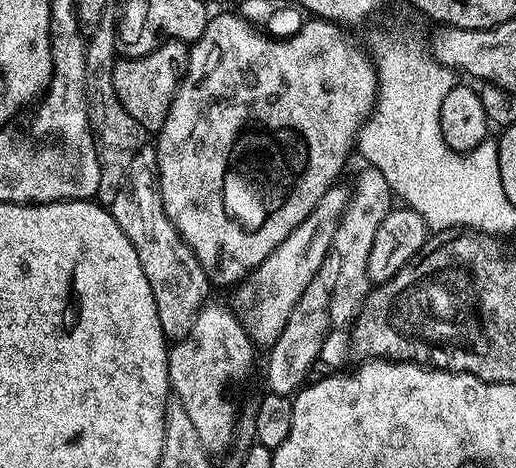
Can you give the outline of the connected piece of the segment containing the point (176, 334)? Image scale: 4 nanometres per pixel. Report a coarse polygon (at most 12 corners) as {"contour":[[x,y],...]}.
{"contour":[[154,146],[109,205],[157,317],[183,339],[209,280],[165,213]]}

